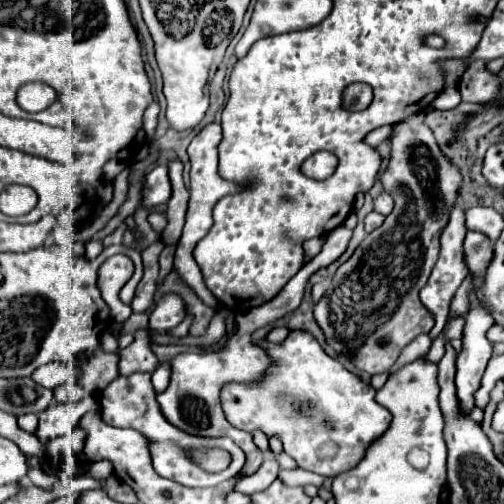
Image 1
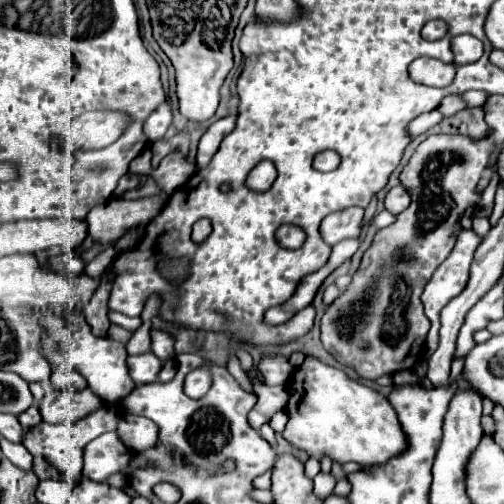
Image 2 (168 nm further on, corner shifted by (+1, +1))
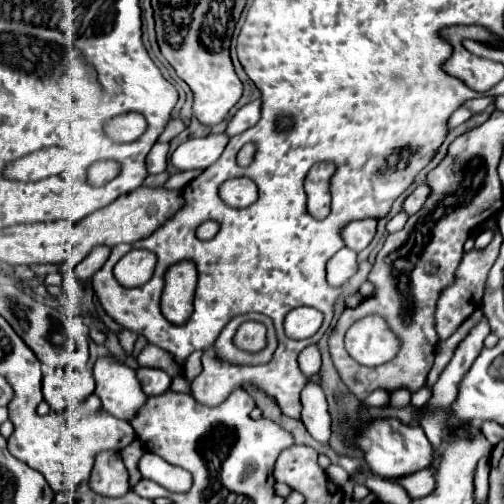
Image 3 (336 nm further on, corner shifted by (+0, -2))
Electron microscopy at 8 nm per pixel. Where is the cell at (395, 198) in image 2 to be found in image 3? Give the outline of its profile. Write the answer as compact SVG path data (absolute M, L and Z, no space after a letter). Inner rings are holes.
M423 184L423 186L417 186L417 188L405 198L405 202L403 202L403 212L407 212L409 216L415 214L415 212L423 206L425 198L427 198L427 186L425 186L425 184Z

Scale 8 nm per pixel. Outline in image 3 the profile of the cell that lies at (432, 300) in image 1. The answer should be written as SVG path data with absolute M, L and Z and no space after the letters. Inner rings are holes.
M497 234L491 244L483 250L469 250L463 254L457 270L455 270L455 278L453 278L453 284L449 284L441 294L439 294L439 300L437 300L437 308L435 308L435 330L437 330L437 336L439 340L447 340L457 328L459 324L469 318L469 314L473 314L479 304L481 304L481 298L483 298L483 288L485 288L485 280L487 280L487 274L491 270L491 266L495 264L497 256L499 256L499 246L501 246L503 238L501 234Z

